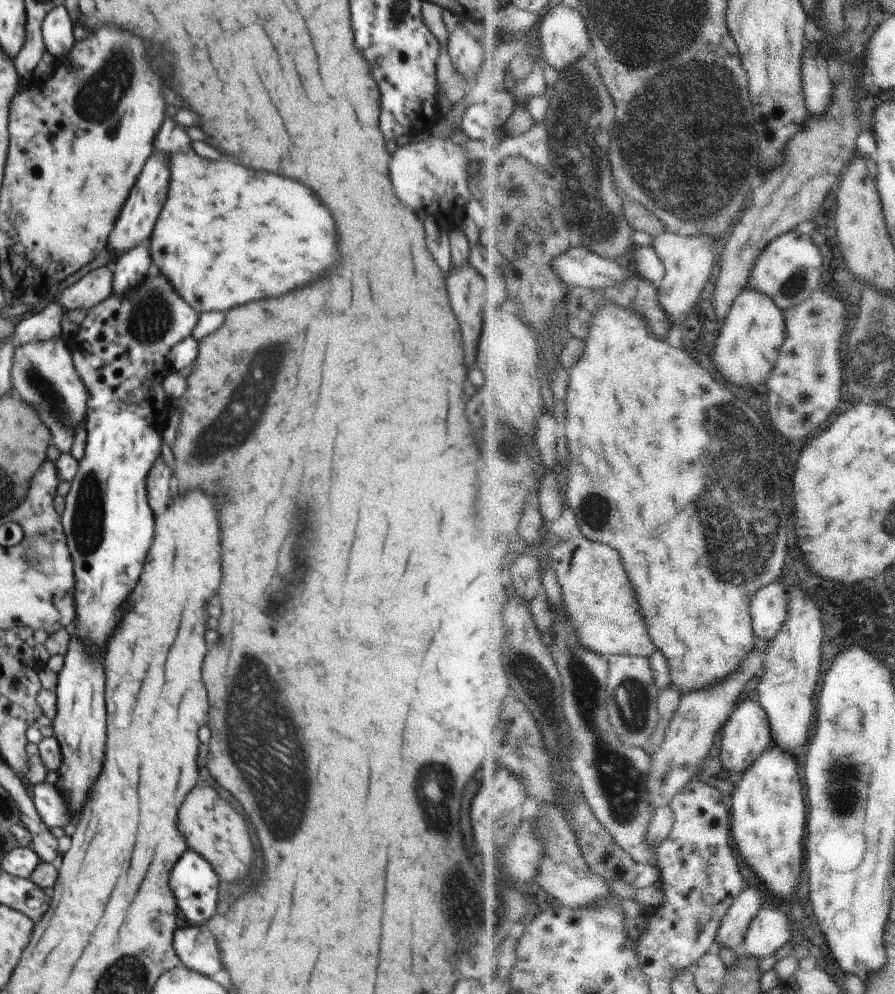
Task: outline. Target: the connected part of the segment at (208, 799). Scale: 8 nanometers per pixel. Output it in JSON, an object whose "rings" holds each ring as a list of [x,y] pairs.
{"rings":[[[198,784],[186,796],[178,816],[188,846],[200,852],[202,858],[212,865],[222,880],[232,884],[232,882],[242,882],[246,880],[246,876],[250,876],[250,870],[254,866],[254,844],[248,832],[248,824],[244,816],[232,810],[232,806],[226,800],[222,800],[212,788]]]}

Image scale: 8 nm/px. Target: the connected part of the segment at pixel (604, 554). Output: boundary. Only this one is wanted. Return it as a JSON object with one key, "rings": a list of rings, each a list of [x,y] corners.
{"rings":[[[565,501],[562,518],[549,529],[560,537],[558,562],[553,563],[553,567],[556,568],[563,588],[564,604],[574,620],[580,642],[598,654],[650,658],[658,648],[650,636],[650,626],[642,614],[642,604],[630,582],[622,554],[584,536],[576,523],[578,518],[575,514]]]}

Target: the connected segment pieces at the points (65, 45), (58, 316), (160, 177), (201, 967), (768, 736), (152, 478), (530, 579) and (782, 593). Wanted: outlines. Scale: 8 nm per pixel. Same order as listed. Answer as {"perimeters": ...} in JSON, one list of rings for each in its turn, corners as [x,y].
{"perimeters":[[[[58,5],[42,22],[42,38],[46,51],[56,58],[64,58],[74,48],[74,25],[65,5]]],[[[52,302],[42,312],[24,318],[14,326],[12,344],[17,347],[31,342],[46,342],[56,336],[61,336],[60,322],[62,322],[65,312],[62,305]]],[[[164,152],[152,153],[146,161],[136,184],[130,190],[130,194],[120,210],[120,214],[115,222],[108,242],[106,242],[106,252],[114,256],[114,260],[120,258],[122,254],[128,254],[128,250],[140,245],[148,245],[155,222],[164,206],[166,192],[168,192],[168,182],[170,182],[170,158]]],[[[184,926],[176,930],[174,948],[182,965],[198,970],[206,976],[214,976],[222,970],[218,944],[214,934],[206,926]]],[[[758,697],[749,698],[739,704],[739,707],[731,714],[731,719],[726,723],[723,742],[721,744],[720,758],[723,764],[723,770],[735,772],[741,778],[744,774],[774,746],[774,735],[771,727],[770,716],[766,708],[760,704]]],[[[158,460],[152,466],[152,472],[148,474],[148,502],[150,508],[154,510],[154,514],[162,514],[168,504],[170,504],[170,480],[172,480],[172,472],[170,468]]],[[[529,554],[513,556],[510,563],[510,576],[518,594],[526,604],[532,604],[543,589],[542,572],[539,570],[540,560]]],[[[784,584],[767,586],[754,599],[752,605],[753,623],[758,637],[770,643],[778,638],[790,616],[791,598]]]]}

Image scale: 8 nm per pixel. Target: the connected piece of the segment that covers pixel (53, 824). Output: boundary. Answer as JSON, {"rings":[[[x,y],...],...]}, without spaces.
{"rings":[[[40,783],[29,787],[38,816],[48,828],[66,828],[72,822],[72,812],[64,794],[56,785]]]}

